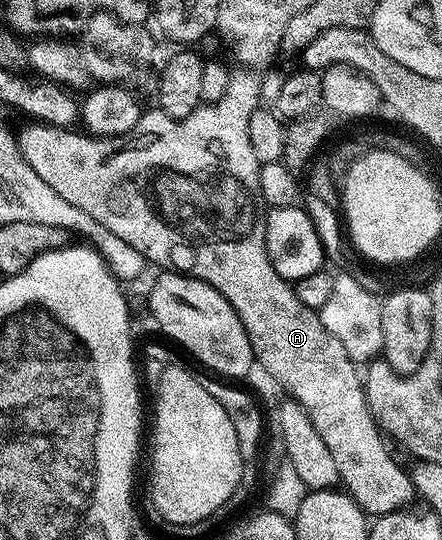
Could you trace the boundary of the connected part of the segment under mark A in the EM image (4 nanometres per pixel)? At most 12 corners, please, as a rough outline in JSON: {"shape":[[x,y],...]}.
{"shape":[[255,81],[119,137],[27,123],[34,176],[208,281],[342,488],[400,510],[349,351],[271,266]]}

